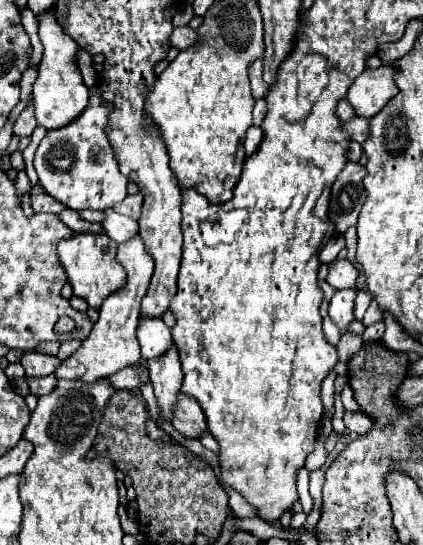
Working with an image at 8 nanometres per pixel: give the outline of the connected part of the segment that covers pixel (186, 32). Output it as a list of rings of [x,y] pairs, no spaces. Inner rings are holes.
[[[184,26],[184,28],[174,28],[172,38],[170,38],[170,44],[172,44],[174,48],[178,48],[178,50],[184,50],[184,48],[196,44],[196,42],[198,42],[198,32],[192,30],[192,28],[188,28],[188,26]]]

